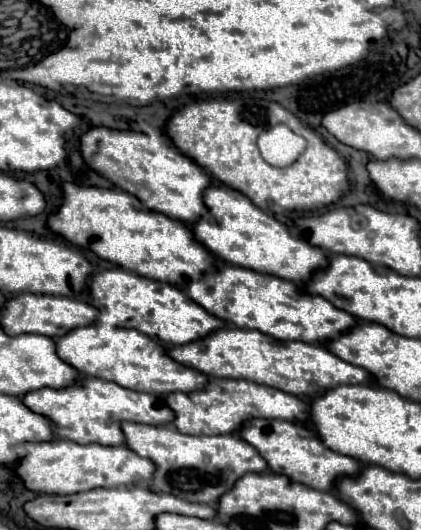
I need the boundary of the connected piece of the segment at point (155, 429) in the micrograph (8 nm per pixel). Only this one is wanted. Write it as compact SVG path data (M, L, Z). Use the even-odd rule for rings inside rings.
M122 422L122 434L126 438L126 446L134 450L142 458L150 458L156 466L150 488L154 492L172 494L186 502L216 506L218 498L232 488L232 484L244 476L246 472L264 472L264 458L236 434L218 434L218 436L188 436L180 434L170 424L136 424Z

